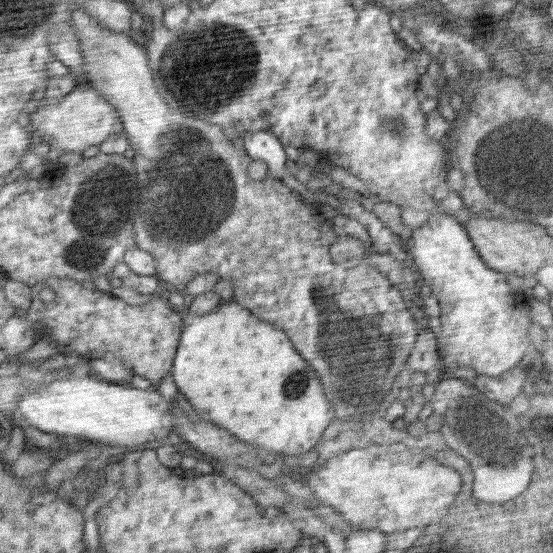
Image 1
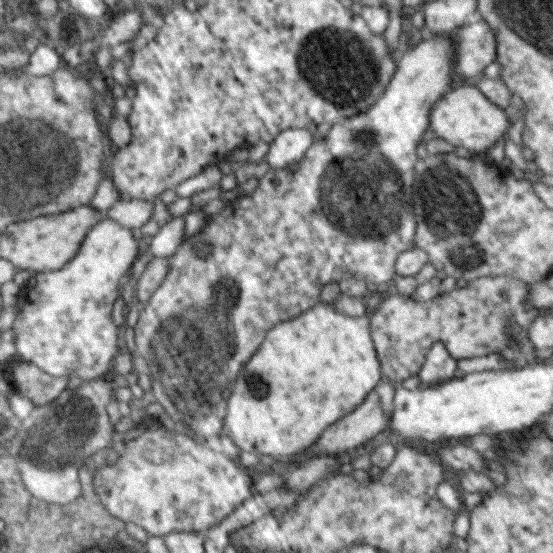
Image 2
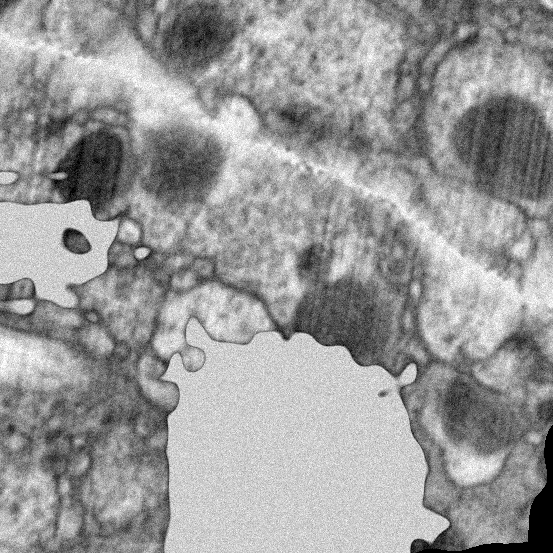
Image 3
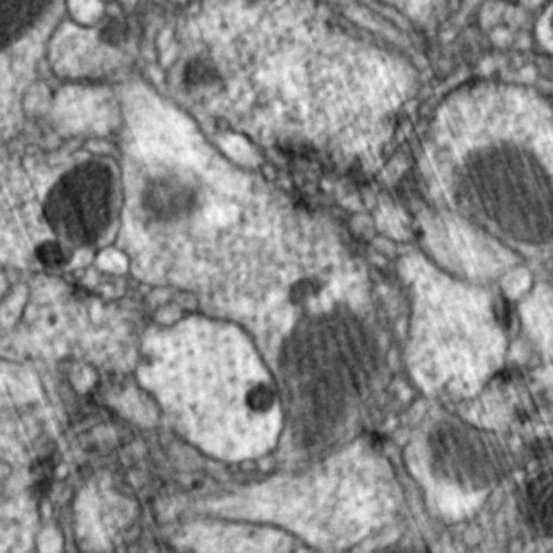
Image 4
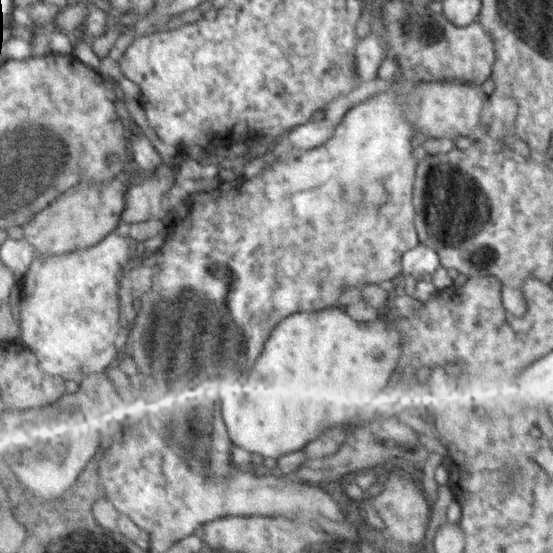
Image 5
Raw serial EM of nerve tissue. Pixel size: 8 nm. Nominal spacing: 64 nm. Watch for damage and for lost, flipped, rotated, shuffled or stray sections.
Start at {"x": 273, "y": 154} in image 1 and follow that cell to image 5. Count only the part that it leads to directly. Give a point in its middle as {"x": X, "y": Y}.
{"x": 314, "y": 134}

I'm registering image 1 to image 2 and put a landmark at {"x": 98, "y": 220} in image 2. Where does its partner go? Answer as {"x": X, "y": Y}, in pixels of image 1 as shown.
{"x": 454, "y": 220}

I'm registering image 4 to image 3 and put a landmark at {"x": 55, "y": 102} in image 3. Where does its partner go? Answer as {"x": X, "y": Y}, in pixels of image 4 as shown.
{"x": 44, "y": 132}

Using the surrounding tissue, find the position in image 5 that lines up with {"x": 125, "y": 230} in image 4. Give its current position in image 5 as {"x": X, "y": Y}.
{"x": 409, "y": 228}

